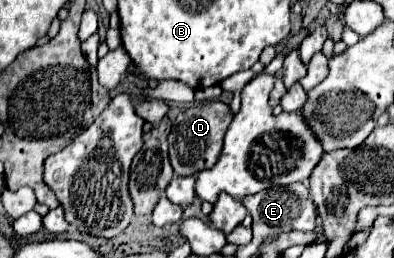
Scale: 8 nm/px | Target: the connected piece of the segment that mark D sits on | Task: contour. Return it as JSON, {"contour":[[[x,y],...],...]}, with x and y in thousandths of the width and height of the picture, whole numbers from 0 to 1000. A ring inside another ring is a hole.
{"contour":[[[536,391],[520,407],[505,399],[454,438],[429,516],[429,616],[434,616],[439,663],[449,678],[500,678],[500,663],[541,647],[546,624],[556,616],[566,531],[586,461],[591,461],[591,438],[561,391]]]}

